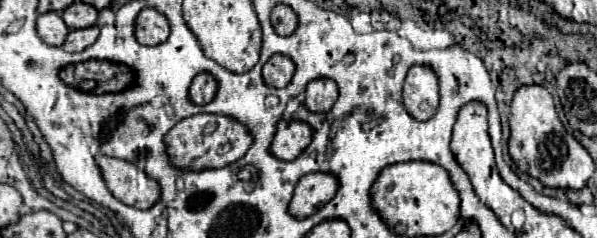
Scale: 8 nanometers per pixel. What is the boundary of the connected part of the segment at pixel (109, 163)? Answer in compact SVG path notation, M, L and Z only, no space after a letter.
M98 154L96 164L100 166L104 174L104 182L108 190L116 198L120 198L120 202L142 208L142 210L158 202L160 186L132 162Z

